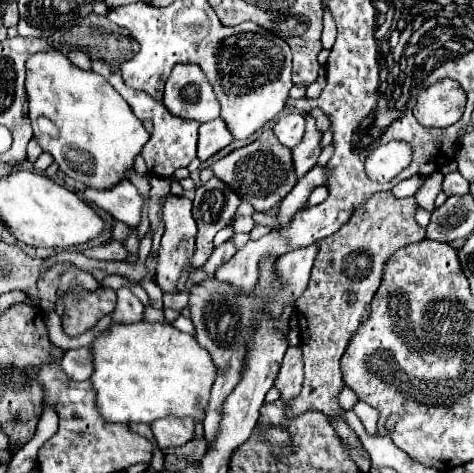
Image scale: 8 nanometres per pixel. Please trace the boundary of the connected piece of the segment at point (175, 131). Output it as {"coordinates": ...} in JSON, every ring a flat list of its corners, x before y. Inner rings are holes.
{"coordinates":[[95,61,93,63,93,71,101,73,121,93,121,97,129,103,129,107,133,109,133,113,139,119,149,119,153,123,153,133,151,133,149,141,145,143,145,147,141,151,141,155,143,155,151,175,167,179,167,177,173,175,175,169,187,167,197,157,197,129,199,129,201,123,197,123,197,121,183,121,181,117,175,117,173,113,169,113,167,107,161,101,155,101,155,97,151,97,149,93,143,93,143,91,127,87,123,77,121,77,121,73,119,73,119,65,115,65,115,63]]}

